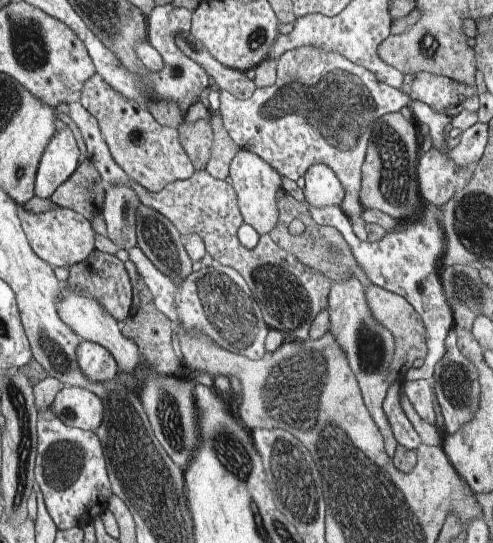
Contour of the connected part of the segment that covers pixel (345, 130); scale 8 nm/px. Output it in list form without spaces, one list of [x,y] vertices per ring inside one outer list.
[[[317,46],[295,48],[277,60],[276,80],[271,87],[257,89],[247,99],[239,99],[233,93],[220,90],[220,104],[217,110],[223,126],[234,144],[240,149],[262,157],[267,164],[277,169],[282,177],[297,181],[306,175],[315,164],[325,164],[333,168],[339,182],[345,188],[345,198],[340,210],[349,218],[353,233],[359,240],[368,241],[365,220],[362,220],[364,207],[359,202],[362,184],[362,167],[366,158],[367,146],[376,121],[388,113],[398,112],[409,106],[409,96],[401,89],[395,89],[377,80],[373,72],[358,66],[341,56],[339,52],[328,52]]]

